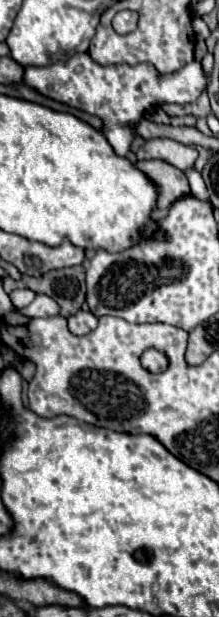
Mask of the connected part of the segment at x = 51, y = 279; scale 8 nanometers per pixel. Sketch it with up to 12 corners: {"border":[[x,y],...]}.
{"border":[[85,268],[23,276],[17,288],[45,294],[69,318],[85,302]]}

